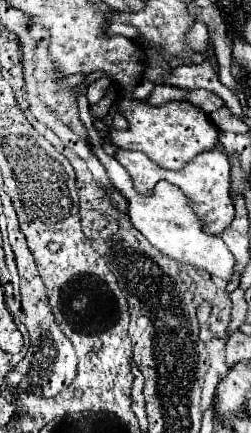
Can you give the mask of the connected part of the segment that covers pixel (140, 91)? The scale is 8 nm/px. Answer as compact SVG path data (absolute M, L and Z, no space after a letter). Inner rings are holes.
M143 78L140 82L141 83L133 89L132 97L134 99L144 100L150 95L150 92L154 89L155 84L146 78Z

